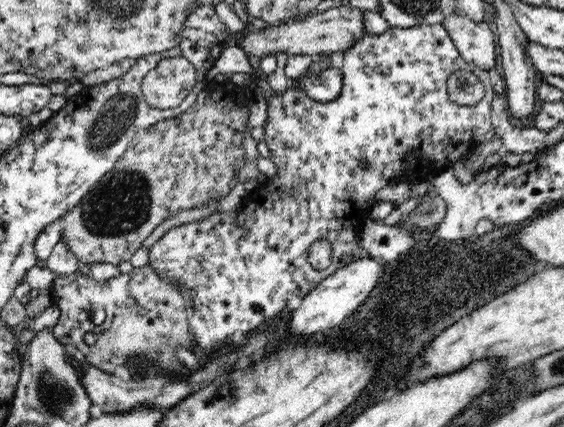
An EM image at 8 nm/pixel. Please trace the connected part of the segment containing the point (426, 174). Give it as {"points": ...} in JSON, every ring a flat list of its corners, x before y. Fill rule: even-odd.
{"points":[[442,24,434,25,417,25,414,27,397,28,389,26,388,29,378,34,366,34,362,39,358,39,350,49,343,53,343,63,341,71,343,74,343,85,336,99,326,102,314,101,308,97,300,88,287,87,280,94,272,91,268,101,266,102,266,123,258,129,260,135,266,141,269,151,271,152,270,160,273,161,277,171,274,176,267,177,264,183,258,183,246,198,240,199,235,210,219,212,216,211,205,218,183,223,174,226,162,235,148,251,149,261,147,265,163,281,174,283,179,289,179,293,192,296,190,304,192,304,192,317,188,317,189,334,193,339,195,346,200,349,210,349,218,347,220,343,224,343,226,338,231,336,235,331,242,331,244,334,250,334,250,331,263,326,271,321,278,319,286,319,290,311,296,309,302,299,322,283,330,275,334,275,336,271,344,269,346,265,360,261,365,254,362,246,359,244,359,233,361,227,366,220,370,220,369,211,375,203,374,194,383,187,392,186,394,183,408,183,413,185,416,181,425,181,431,184,431,179,438,173,452,169,456,163,463,162,474,151,478,144,484,139,484,135,493,129,491,122,491,101,493,97,493,86,490,82,488,70,482,70,478,66,467,63,460,56,456,46,452,44,446,28],[457,70,466,70,472,74,476,74,480,81,484,84,484,97,473,106,458,105,452,101,447,90,447,81,450,74],[318,240,326,240,332,246,332,265,324,271,315,271,312,265,308,263,307,253,312,243]]}

